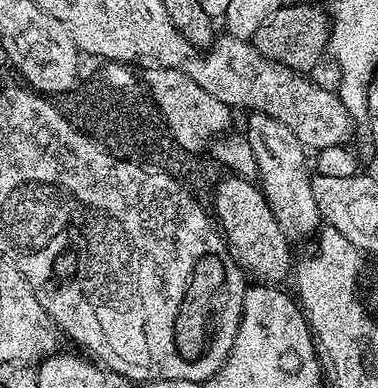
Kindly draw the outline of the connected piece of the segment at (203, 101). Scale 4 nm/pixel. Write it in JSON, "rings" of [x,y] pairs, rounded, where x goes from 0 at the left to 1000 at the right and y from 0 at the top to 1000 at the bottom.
{"rings":[[[447,173],[415,180],[413,235],[407,263],[434,302],[434,312],[466,332],[474,361],[468,381],[500,394],[516,394],[553,376],[561,361],[595,345],[614,317],[616,278],[598,273],[577,250],[556,250],[524,209],[513,209],[492,188]]]}

